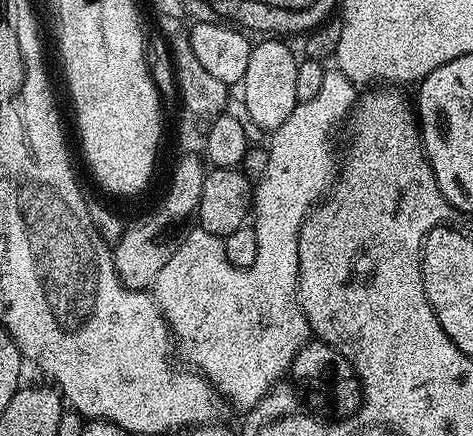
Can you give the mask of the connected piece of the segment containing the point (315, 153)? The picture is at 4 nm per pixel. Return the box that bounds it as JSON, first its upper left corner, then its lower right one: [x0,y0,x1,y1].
[152,67,359,411]

